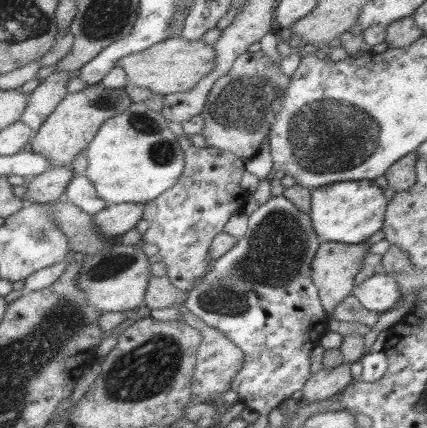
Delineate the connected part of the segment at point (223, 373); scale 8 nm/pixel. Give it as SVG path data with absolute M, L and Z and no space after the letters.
M181 308L179 320L183 320L183 322L191 328L198 330L202 336L198 349L196 350L196 363L193 371L193 403L211 403L212 399L219 393L223 394L226 390L230 389L233 377L242 367L244 359L243 351L240 348L237 348L229 338L222 335L217 329L207 326L203 321L184 308Z

